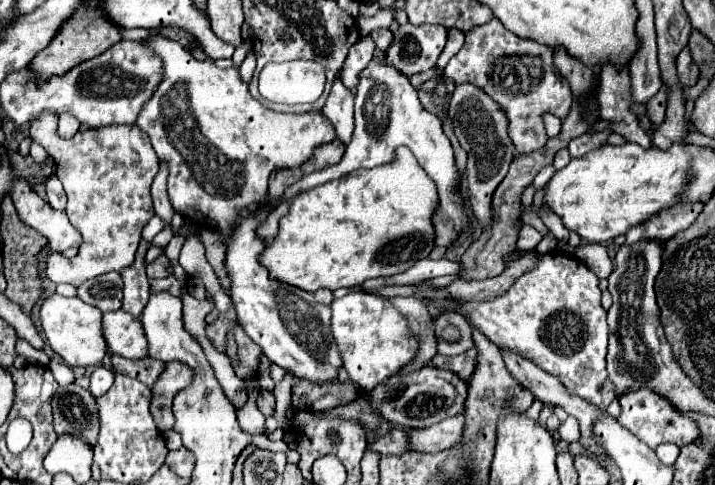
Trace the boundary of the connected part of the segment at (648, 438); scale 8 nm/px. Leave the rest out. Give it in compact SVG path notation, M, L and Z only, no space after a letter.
M627 394L619 398L619 404L621 404L621 414L617 420L621 422L621 426L625 426L633 436L637 436L653 450L663 442L685 446L699 436L697 422L693 422L691 418L683 418L667 400L659 398L657 394Z

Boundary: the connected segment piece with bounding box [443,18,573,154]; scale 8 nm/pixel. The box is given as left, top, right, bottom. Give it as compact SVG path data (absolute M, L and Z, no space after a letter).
M497 18L465 34L463 48L449 60L443 72L457 86L475 84L485 90L507 114L509 138L519 154L541 150L545 145L543 114L565 118L573 96L567 80L553 64L553 50L533 40L523 40L509 32Z

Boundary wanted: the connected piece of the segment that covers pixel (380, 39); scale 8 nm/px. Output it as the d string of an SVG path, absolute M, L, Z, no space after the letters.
M389 30L373 32L371 36L373 36L373 42L375 42L375 46L377 46L379 50L387 50L387 48L389 48L389 44L391 44L391 40L393 40L393 34L391 34Z

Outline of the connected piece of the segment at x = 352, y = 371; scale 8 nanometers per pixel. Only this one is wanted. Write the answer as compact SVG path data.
M359 290L349 292L341 300L335 300L331 308L333 308L331 330L341 350L343 366L349 378L367 392L373 390L373 386L377 386L383 378L391 376L393 372L397 372L401 366L409 364L415 358L419 342L409 332L403 314L389 300Z

